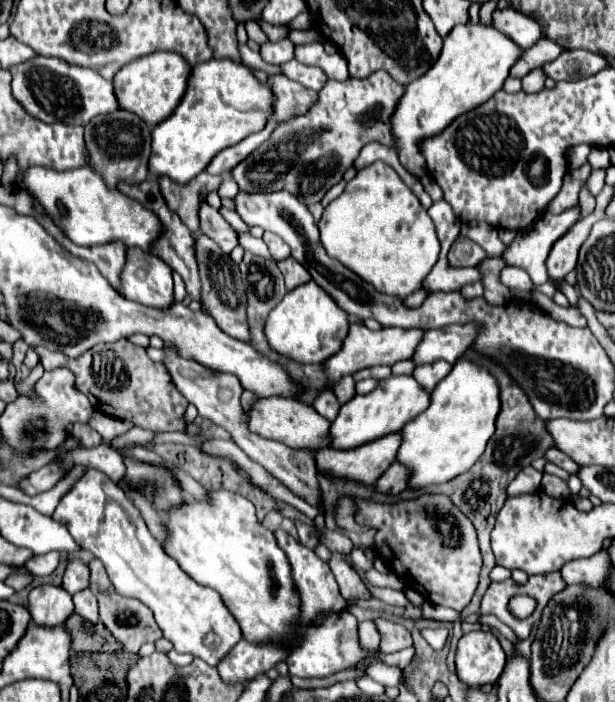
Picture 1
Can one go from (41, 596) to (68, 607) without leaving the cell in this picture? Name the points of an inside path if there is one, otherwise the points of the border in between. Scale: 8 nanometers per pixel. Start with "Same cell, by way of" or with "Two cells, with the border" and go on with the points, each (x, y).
Same cell, by way of (53, 608)

